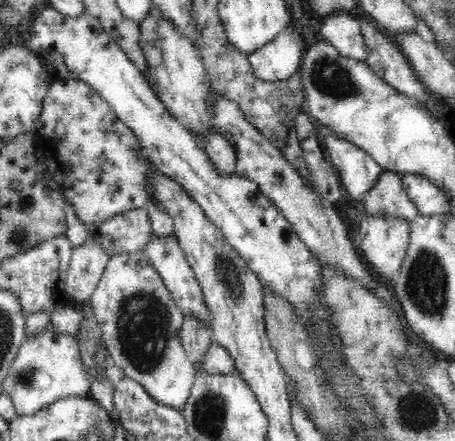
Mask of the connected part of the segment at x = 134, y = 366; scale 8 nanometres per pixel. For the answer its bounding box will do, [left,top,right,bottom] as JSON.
[90,250,198,410]

